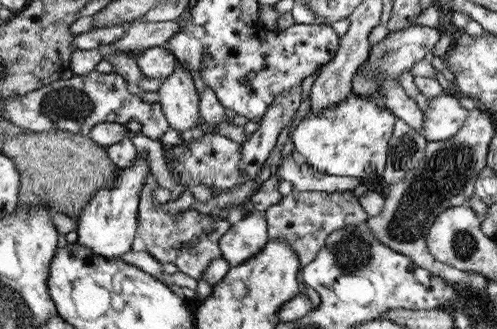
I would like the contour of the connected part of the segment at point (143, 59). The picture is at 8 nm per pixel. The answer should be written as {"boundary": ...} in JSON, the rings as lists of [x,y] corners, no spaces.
{"boundary":[[[153,47],[135,55],[135,59],[143,77],[166,79],[173,71],[177,61],[175,56],[165,47]]]}

